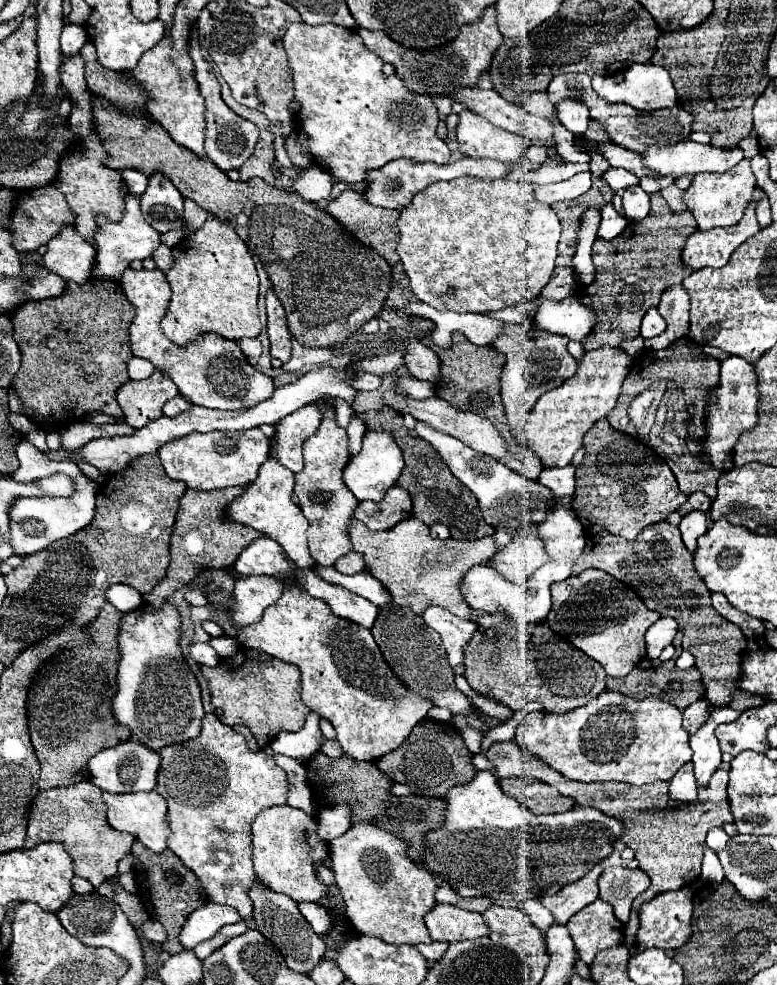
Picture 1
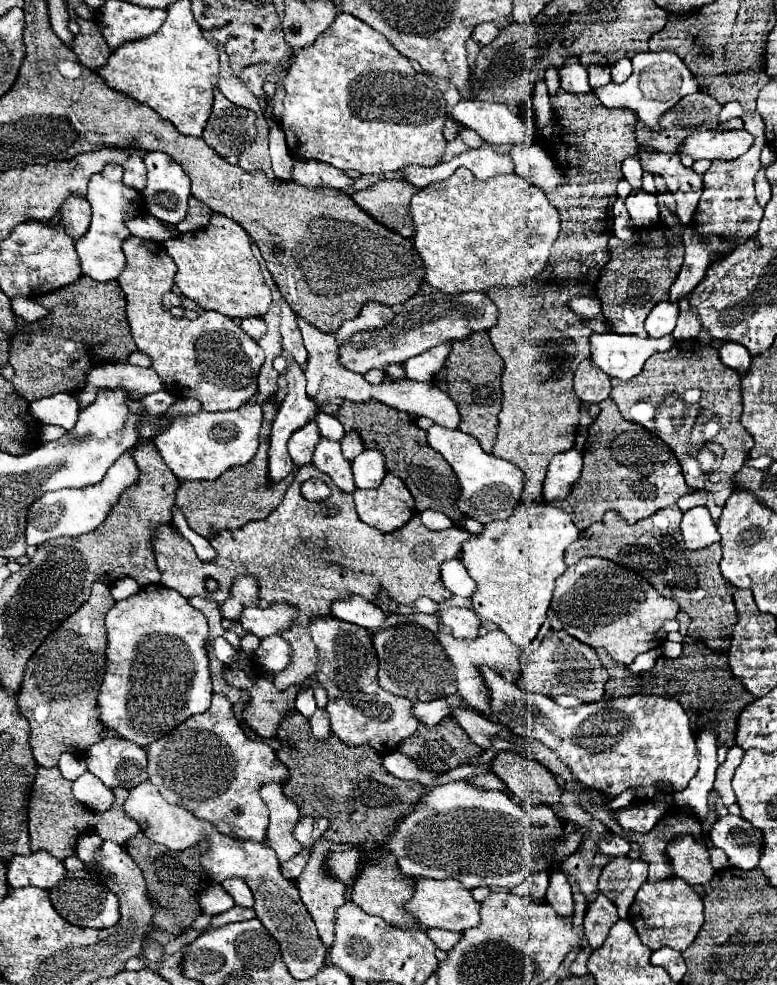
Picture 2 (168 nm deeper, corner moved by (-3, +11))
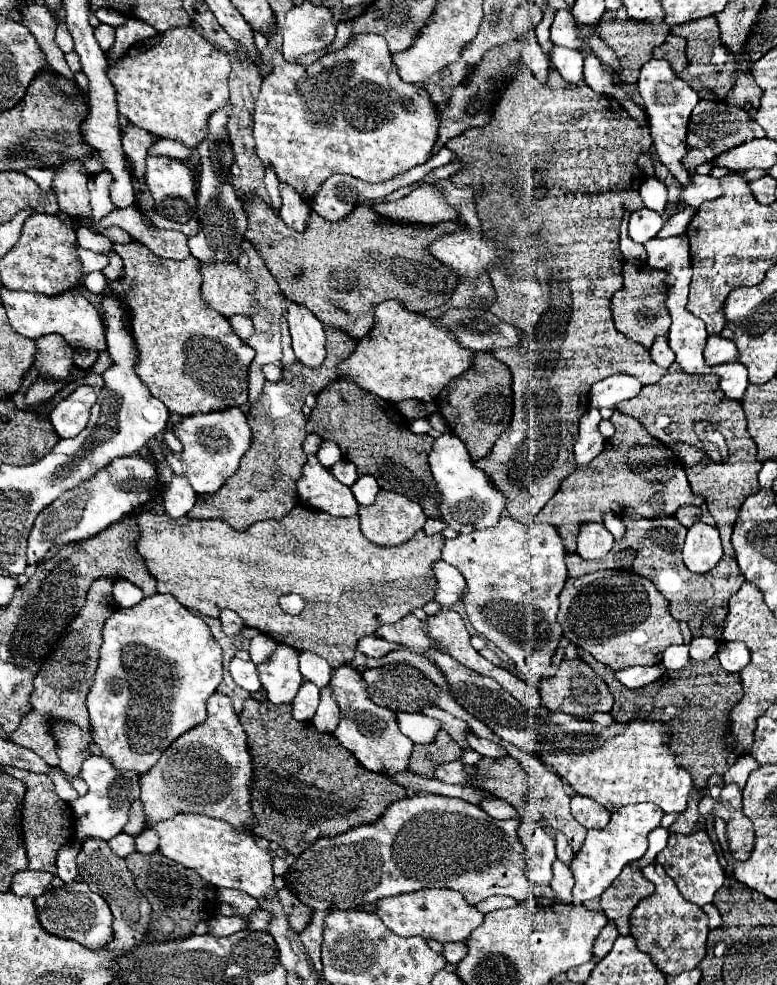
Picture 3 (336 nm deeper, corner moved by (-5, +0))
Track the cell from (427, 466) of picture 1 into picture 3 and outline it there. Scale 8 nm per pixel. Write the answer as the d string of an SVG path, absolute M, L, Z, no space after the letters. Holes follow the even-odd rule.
M335 380L317 394L317 404L307 420L307 434L319 434L323 440L335 442L341 448L343 458L357 466L359 476L373 476L383 490L415 500L429 518L439 518L437 488L433 488L427 464L433 438L429 434L413 434L407 424L409 420L395 404L373 396L355 382Z

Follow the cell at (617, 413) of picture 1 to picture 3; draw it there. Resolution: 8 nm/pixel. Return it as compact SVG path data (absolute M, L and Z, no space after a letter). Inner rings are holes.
M674 363L657 384L643 386L643 390L631 398L625 400L617 406L627 416L637 418L657 440L661 440L665 446L669 446L675 456L683 462L683 468L687 472L689 484L695 494L703 496L707 500L707 508L711 516L717 522L717 528L721 532L723 540L723 550L725 556L735 558L735 550L731 546L731 532L737 520L737 514L745 502L745 498L757 494L759 490L759 480L757 474L761 470L761 464L755 458L755 444L753 438L747 432L747 420L743 414L743 408L739 402L729 400L721 388L719 388L719 376L709 374L709 376L689 376L687 372L681 372L681 368Z

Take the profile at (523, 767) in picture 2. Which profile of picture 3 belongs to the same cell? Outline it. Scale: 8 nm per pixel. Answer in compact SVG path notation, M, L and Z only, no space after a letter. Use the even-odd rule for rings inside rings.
M481 758L475 764L477 772L469 774L469 782L477 788L491 792L493 796L509 802L515 808L523 808L527 804L525 790L527 790L527 776L521 764L515 758Z

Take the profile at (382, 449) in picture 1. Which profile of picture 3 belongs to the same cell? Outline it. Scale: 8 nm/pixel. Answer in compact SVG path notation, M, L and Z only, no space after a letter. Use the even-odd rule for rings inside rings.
M361 476L353 486L351 486L351 492L355 496L355 500L361 504L361 506L371 506L377 492L379 492L379 486L377 486L377 480L373 480L373 476Z

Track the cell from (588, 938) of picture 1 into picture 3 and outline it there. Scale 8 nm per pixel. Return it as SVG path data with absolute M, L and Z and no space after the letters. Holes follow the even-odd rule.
M609 922L603 930L601 930L601 934L597 936L597 940L595 940L595 956L597 958L603 958L603 956L607 956L609 952L611 952L611 948L613 948L613 942L615 942L615 938L619 936L619 932L617 932L617 928L615 928L615 924L613 922Z

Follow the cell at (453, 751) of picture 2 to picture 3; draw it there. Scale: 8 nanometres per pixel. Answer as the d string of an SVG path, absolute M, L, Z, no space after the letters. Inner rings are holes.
M437 732L435 740L429 744L413 744L413 754L409 758L409 770L425 778L433 778L433 770L439 764L459 760L463 750L447 736L447 732Z

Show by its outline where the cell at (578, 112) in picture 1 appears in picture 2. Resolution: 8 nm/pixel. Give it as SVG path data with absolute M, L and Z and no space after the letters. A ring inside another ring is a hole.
M571 59L563 67L561 89L571 93L571 95L587 95L587 93L591 93L589 73L587 73L587 69L583 69L583 65L579 65L579 59Z

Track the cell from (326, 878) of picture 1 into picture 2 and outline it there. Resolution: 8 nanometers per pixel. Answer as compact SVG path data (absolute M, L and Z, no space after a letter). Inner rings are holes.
M325 837L317 839L311 857L309 857L309 861L307 861L301 877L297 879L297 889L299 889L301 901L305 903L307 911L311 913L311 917L313 917L313 921L317 925L317 931L319 931L321 941L325 941L325 945L329 945L329 947L331 947L331 943L335 939L335 913L347 901L345 899L347 885L343 881L339 881L337 877L331 877L331 873L327 871L327 855L333 849L335 849L335 843L333 841L327 841Z

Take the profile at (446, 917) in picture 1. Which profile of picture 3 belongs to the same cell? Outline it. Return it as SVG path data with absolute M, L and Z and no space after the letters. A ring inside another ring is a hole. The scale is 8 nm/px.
M425 888L383 898L377 902L375 912L383 920L383 924L397 936L421 936L423 940L437 940L441 944L467 940L469 934L483 922L483 914L475 906L467 904L459 892L445 888Z

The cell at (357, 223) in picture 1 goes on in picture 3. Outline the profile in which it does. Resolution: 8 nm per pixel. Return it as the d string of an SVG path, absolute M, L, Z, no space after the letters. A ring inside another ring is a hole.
M423 182L419 188L409 192L405 198L395 202L381 202L373 204L373 208L399 224L437 224L447 220L457 220L459 210L443 198L443 192L437 188L437 184Z

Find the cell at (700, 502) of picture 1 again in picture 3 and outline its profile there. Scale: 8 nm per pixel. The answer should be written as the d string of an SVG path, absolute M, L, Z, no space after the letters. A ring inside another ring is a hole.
M681 506L675 512L675 518L677 518L679 524L683 524L685 528L689 528L689 526L693 526L701 518L701 510L697 506Z

